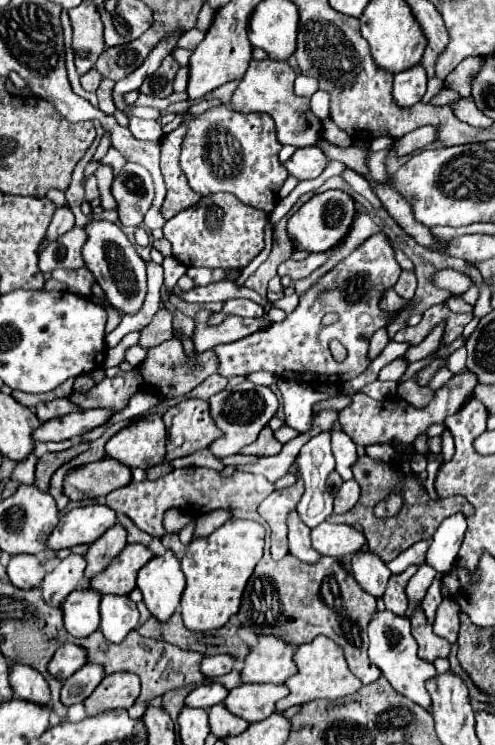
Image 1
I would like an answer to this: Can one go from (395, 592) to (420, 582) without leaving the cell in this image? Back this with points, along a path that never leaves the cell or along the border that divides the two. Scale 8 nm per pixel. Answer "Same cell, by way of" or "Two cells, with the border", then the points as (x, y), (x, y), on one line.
Two cells, with the border (404, 616), (405, 611), (408, 609), (405, 589), (411, 577), (418, 571), (418, 566)

